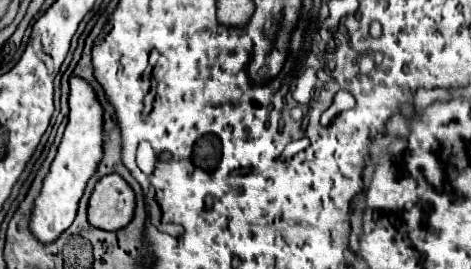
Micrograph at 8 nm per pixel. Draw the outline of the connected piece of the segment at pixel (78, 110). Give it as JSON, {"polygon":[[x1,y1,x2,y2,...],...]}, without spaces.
{"polygon":[[70,79,70,117,58,147,58,155,52,161,50,173,44,179,44,187,34,201,34,211,30,219,30,229,42,243,52,243,60,237,74,221,78,211,78,201,84,195,88,179,96,173,104,157,104,107,100,105,94,87,82,79]]}

